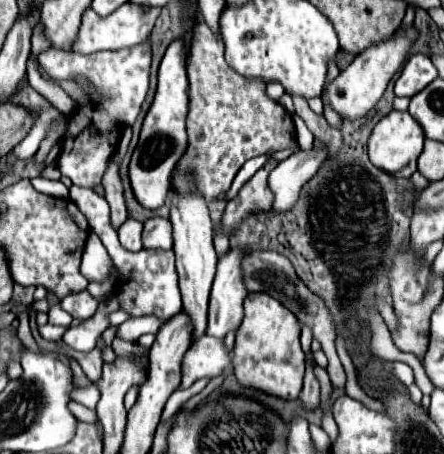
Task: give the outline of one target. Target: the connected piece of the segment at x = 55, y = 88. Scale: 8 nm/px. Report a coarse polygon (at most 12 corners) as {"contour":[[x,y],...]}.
{"contour":[[37,59],[27,60],[28,82],[63,113],[76,103],[57,84],[44,80]]}

